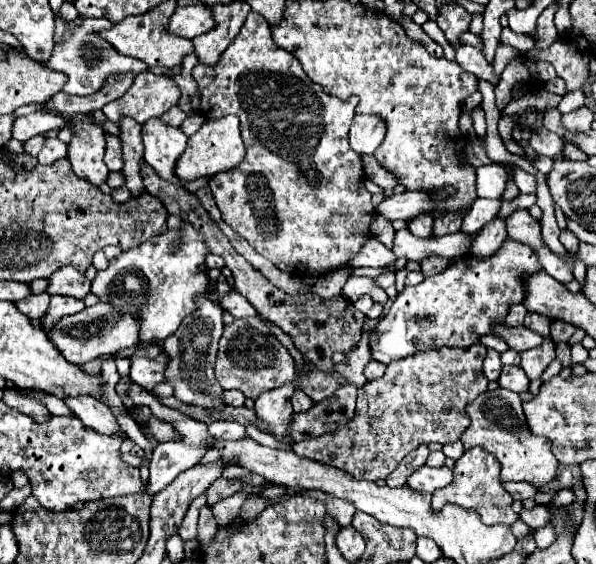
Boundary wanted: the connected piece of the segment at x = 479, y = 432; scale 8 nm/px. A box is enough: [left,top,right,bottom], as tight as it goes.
[461,389,559,489]

